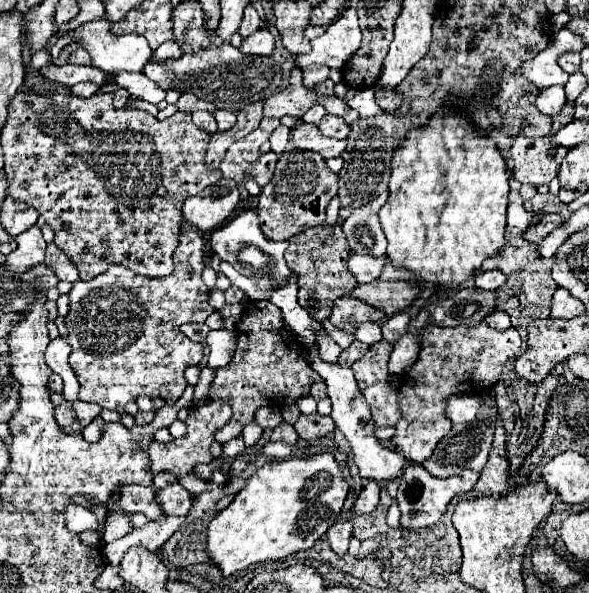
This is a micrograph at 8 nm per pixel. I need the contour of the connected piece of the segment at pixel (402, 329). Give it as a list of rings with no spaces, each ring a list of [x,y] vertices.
[[[400,312],[400,314],[394,314],[392,318],[388,318],[388,322],[382,324],[384,340],[388,340],[394,346],[408,332],[408,322],[410,322],[410,316],[406,312]]]

